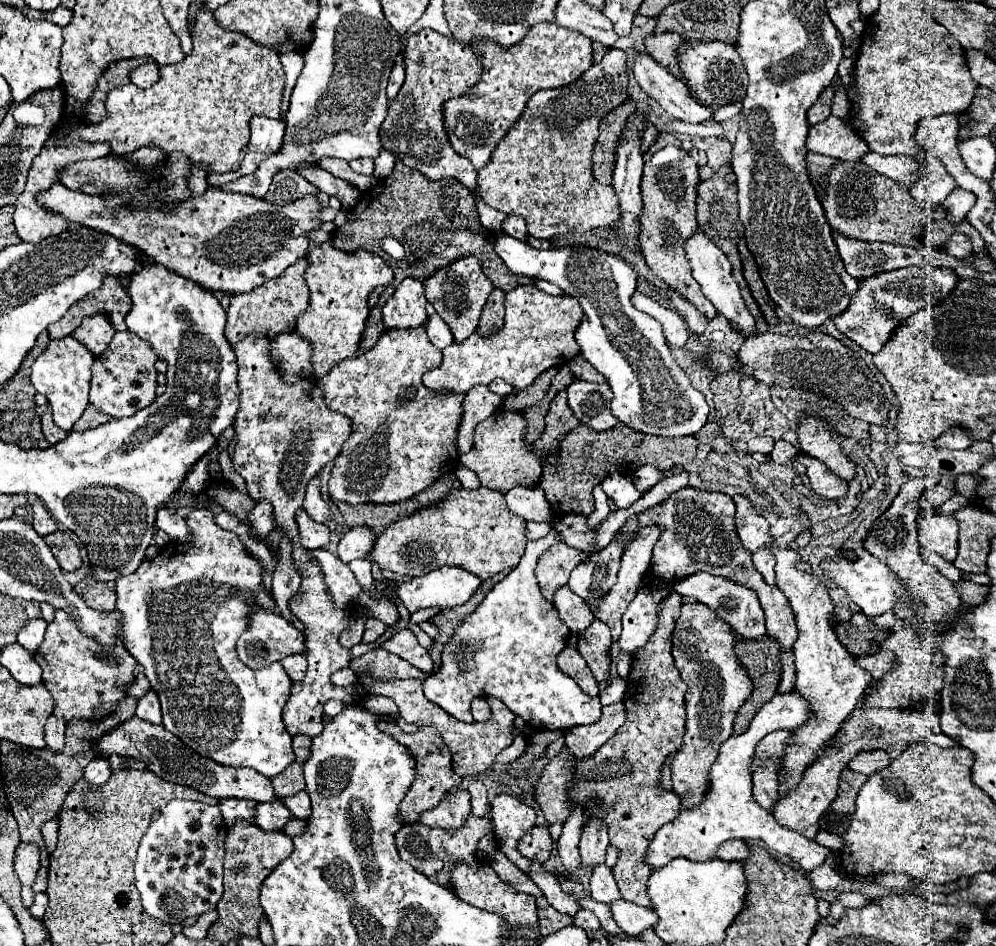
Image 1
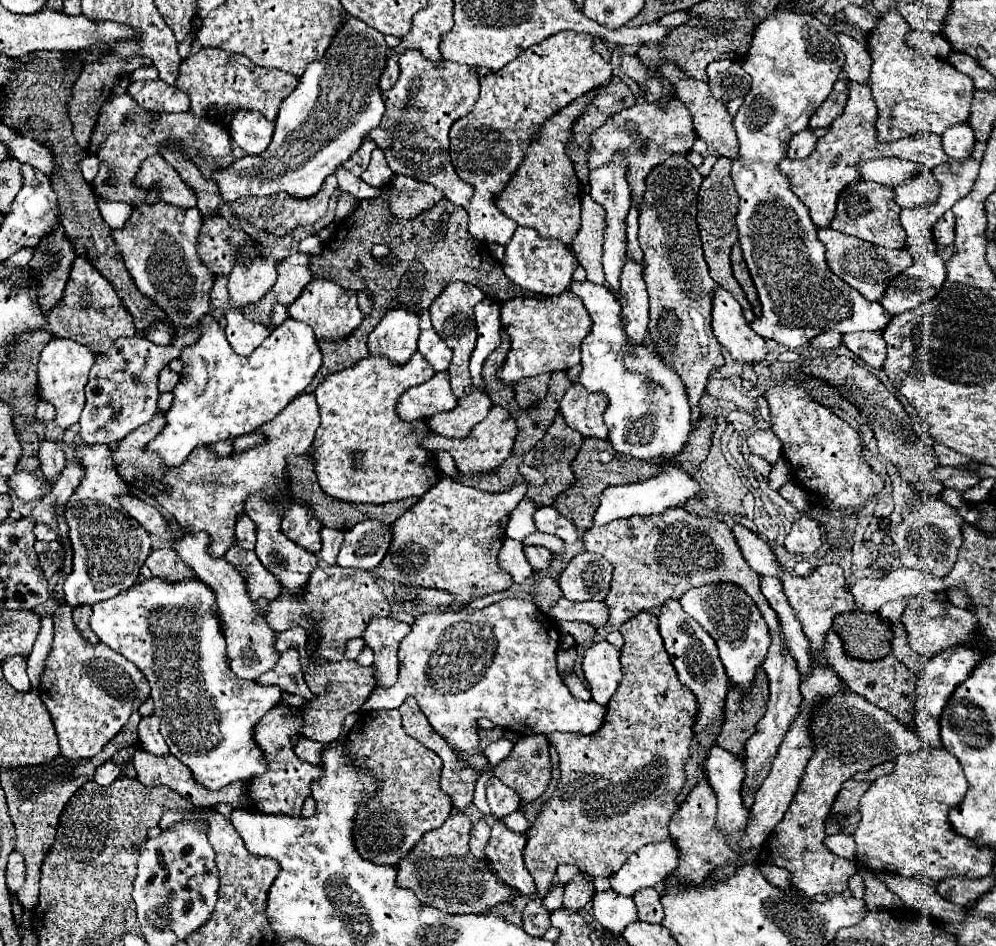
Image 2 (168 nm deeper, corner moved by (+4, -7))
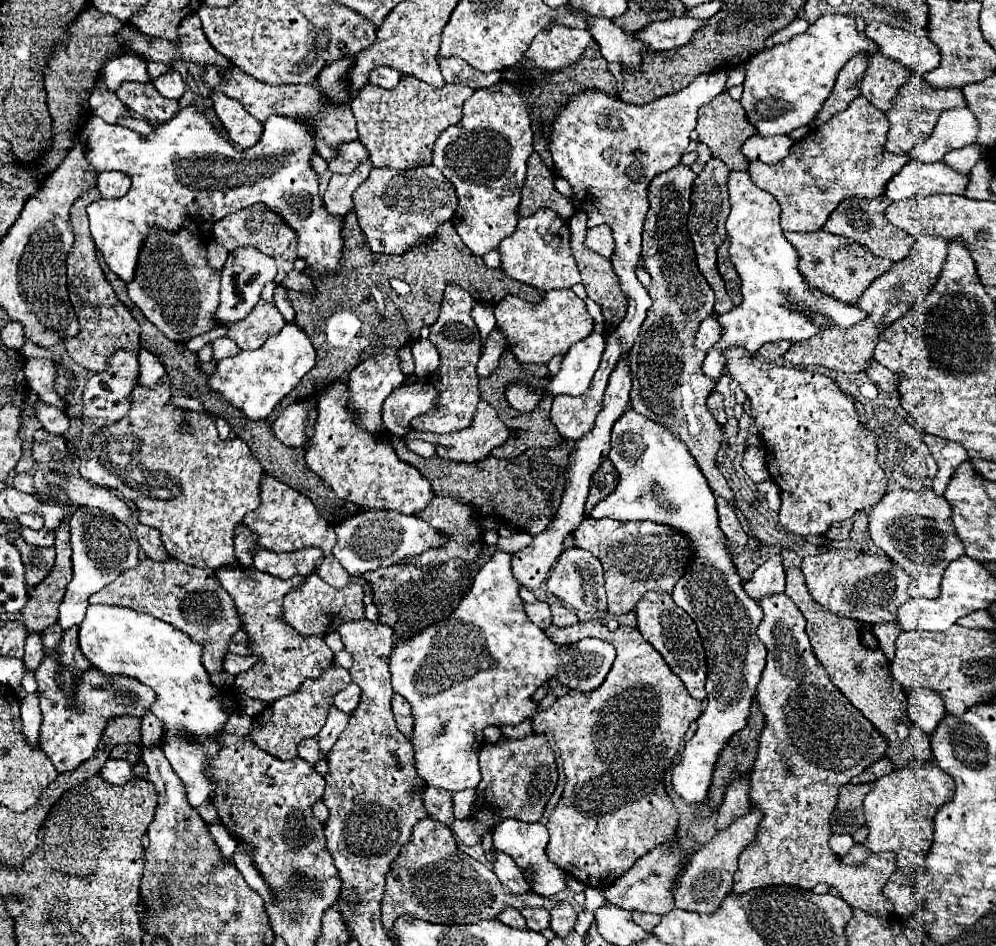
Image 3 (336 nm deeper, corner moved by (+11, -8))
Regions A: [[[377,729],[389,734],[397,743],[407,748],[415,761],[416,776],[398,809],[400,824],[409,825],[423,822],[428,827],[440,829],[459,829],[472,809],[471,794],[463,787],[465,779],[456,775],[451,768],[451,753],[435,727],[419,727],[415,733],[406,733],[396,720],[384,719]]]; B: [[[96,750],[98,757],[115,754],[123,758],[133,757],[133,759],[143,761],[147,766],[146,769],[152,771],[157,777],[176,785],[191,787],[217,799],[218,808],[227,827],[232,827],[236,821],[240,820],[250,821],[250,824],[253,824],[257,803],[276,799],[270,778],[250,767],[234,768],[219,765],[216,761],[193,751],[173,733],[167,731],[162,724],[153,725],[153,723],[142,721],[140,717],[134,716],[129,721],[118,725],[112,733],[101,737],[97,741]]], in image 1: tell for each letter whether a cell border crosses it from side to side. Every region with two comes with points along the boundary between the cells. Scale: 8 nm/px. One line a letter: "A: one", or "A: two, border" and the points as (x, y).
A: two, border (462, 787), (449, 792), (434, 807), (426, 810), (419, 817), (420, 821)
B: two, border (218, 800), (220, 798), (245, 798), (257, 802)

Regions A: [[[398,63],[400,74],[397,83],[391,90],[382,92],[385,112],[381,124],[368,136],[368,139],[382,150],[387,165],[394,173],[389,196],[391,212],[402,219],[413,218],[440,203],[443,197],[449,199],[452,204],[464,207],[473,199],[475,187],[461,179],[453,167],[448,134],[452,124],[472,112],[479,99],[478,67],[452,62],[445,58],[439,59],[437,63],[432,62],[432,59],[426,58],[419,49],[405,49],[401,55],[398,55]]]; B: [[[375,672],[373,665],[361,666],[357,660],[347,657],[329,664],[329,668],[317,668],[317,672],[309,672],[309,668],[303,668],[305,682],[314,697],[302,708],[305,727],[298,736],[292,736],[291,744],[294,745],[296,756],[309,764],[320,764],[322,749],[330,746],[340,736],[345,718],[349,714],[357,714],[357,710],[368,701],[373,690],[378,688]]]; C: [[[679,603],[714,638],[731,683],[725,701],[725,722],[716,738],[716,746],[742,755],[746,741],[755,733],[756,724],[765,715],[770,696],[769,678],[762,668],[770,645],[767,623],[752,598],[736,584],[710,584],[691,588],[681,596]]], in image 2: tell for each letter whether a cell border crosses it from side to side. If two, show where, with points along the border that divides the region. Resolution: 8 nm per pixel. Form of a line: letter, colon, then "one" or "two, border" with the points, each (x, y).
A: two, border (394, 175), (402, 174), (425, 181), (433, 185), (443, 196)
B: two, border (294, 745), (296, 739), (299, 736), (303, 736), (316, 740), (324, 746)
C: two, border (761, 667), (755, 671), (746, 690), (731, 684)

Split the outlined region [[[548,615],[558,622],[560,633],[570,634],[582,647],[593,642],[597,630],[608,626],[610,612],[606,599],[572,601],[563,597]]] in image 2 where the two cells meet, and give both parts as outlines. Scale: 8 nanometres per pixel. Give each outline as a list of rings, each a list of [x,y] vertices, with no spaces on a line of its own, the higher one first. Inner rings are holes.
[[[563,597],[557,602],[556,607],[548,612],[548,615],[558,623],[561,621],[584,622],[601,630],[608,626],[610,612],[606,599],[572,601]]]
[[[561,621],[558,623],[558,629],[560,633],[570,634],[575,638],[577,646],[587,646],[593,642],[593,638],[597,636],[597,629],[591,626],[591,624],[586,624],[584,622],[575,621]]]

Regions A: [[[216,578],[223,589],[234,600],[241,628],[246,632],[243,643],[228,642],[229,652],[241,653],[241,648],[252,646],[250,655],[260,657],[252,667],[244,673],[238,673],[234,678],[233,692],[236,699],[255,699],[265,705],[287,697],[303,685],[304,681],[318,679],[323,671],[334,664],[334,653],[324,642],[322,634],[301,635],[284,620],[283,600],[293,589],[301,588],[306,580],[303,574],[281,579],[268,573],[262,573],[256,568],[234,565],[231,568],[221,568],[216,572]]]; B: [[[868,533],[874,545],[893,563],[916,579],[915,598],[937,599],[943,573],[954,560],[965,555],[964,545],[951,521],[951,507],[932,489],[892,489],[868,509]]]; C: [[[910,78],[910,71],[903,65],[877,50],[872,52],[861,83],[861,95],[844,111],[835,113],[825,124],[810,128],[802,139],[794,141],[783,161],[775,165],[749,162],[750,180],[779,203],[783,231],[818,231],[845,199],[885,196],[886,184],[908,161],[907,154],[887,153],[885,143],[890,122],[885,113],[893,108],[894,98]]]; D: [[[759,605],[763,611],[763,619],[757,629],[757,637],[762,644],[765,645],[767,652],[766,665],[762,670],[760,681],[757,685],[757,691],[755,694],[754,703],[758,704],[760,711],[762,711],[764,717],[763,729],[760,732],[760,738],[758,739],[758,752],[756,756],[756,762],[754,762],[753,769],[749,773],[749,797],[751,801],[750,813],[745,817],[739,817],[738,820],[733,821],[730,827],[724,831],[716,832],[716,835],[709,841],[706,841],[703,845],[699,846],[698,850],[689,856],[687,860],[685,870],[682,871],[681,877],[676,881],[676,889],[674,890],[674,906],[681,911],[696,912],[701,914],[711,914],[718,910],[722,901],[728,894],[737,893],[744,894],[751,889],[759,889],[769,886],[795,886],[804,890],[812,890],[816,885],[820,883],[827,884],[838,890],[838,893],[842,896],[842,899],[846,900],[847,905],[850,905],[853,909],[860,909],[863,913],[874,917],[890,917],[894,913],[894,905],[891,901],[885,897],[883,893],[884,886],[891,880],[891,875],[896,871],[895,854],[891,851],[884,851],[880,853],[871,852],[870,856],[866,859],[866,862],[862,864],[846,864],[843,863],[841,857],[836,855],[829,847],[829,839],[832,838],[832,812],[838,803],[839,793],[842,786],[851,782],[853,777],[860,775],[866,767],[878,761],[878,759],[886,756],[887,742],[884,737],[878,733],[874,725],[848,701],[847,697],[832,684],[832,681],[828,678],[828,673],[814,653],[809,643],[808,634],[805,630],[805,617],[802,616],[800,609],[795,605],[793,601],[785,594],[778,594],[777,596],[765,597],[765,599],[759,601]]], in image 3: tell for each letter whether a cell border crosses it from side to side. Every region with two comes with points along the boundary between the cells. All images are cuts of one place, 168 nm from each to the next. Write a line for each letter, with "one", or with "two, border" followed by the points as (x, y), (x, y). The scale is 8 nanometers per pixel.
A: one
B: one
C: two, border (861, 95), (865, 96), (884, 114)
D: two, border (751, 804), (760, 816), (754, 836), (739, 853), (737, 868), (732, 875), (731, 891)

